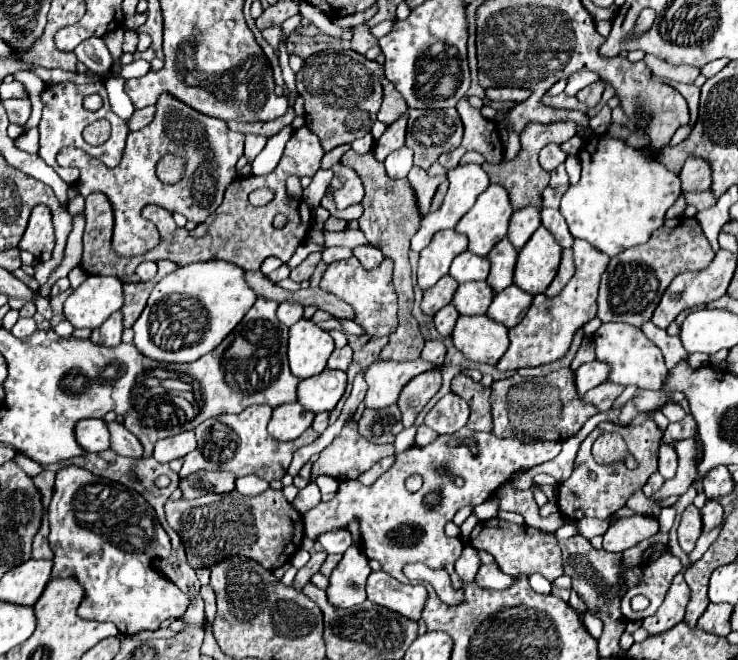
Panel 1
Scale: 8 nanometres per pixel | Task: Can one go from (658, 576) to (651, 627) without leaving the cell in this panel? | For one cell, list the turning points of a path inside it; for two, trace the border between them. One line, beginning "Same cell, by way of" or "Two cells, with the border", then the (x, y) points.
Two cells, with the border (642, 620), (656, 613), (656, 611), (660, 608), (660, 605), (664, 602), (666, 593), (670, 588), (673, 578), (679, 572), (683, 572)

